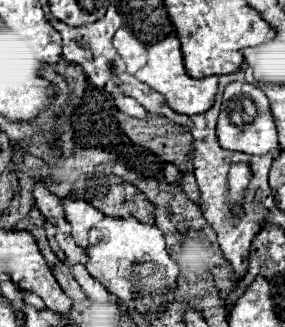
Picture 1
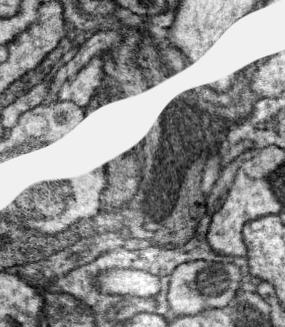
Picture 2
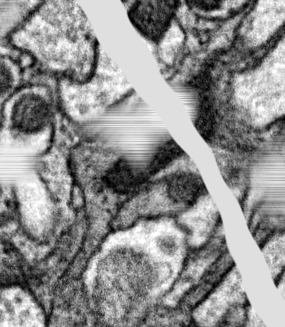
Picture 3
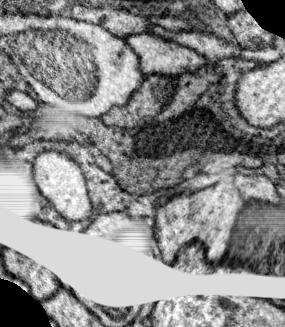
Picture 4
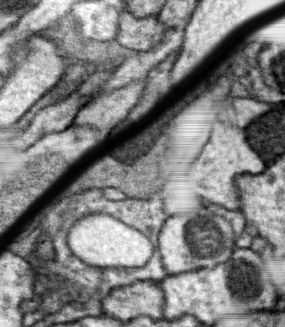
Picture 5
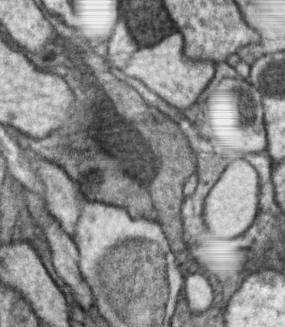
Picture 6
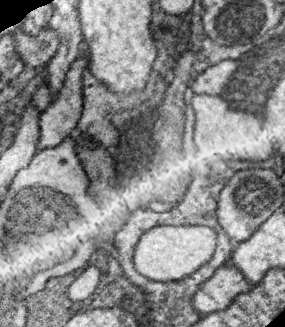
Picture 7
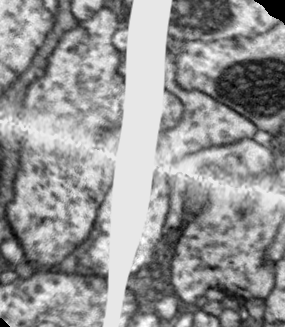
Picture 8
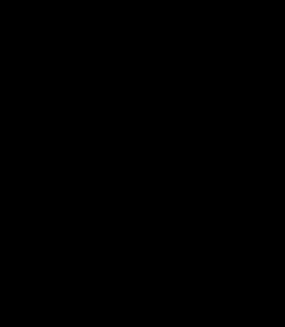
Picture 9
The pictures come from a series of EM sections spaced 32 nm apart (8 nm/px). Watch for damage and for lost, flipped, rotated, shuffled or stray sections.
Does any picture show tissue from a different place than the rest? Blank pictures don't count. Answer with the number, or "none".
8

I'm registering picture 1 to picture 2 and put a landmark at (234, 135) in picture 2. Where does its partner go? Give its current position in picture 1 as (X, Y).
(100, 79)

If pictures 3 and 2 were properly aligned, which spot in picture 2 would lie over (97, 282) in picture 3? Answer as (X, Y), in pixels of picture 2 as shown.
(43, 221)

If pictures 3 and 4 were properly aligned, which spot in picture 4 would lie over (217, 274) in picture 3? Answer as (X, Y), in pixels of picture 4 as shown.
(124, 4)

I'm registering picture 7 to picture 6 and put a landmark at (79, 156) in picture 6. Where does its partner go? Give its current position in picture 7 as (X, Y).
(100, 118)

